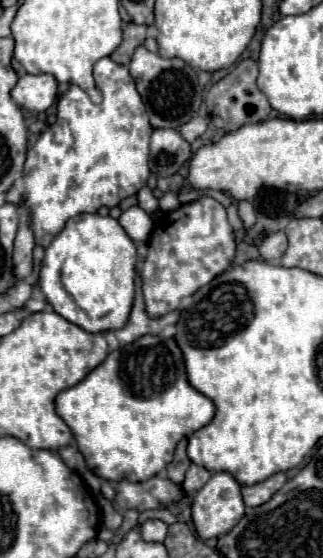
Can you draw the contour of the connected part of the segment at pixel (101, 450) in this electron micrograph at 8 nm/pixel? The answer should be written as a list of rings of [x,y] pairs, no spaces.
[[[142,336],[136,342],[110,352],[82,382],[56,396],[56,412],[70,426],[88,468],[98,478],[110,482],[146,482],[160,474],[170,464],[176,444],[188,436],[188,432],[206,426],[212,420],[214,410],[212,400],[188,384],[182,352],[174,338],[162,340],[160,336]]]

